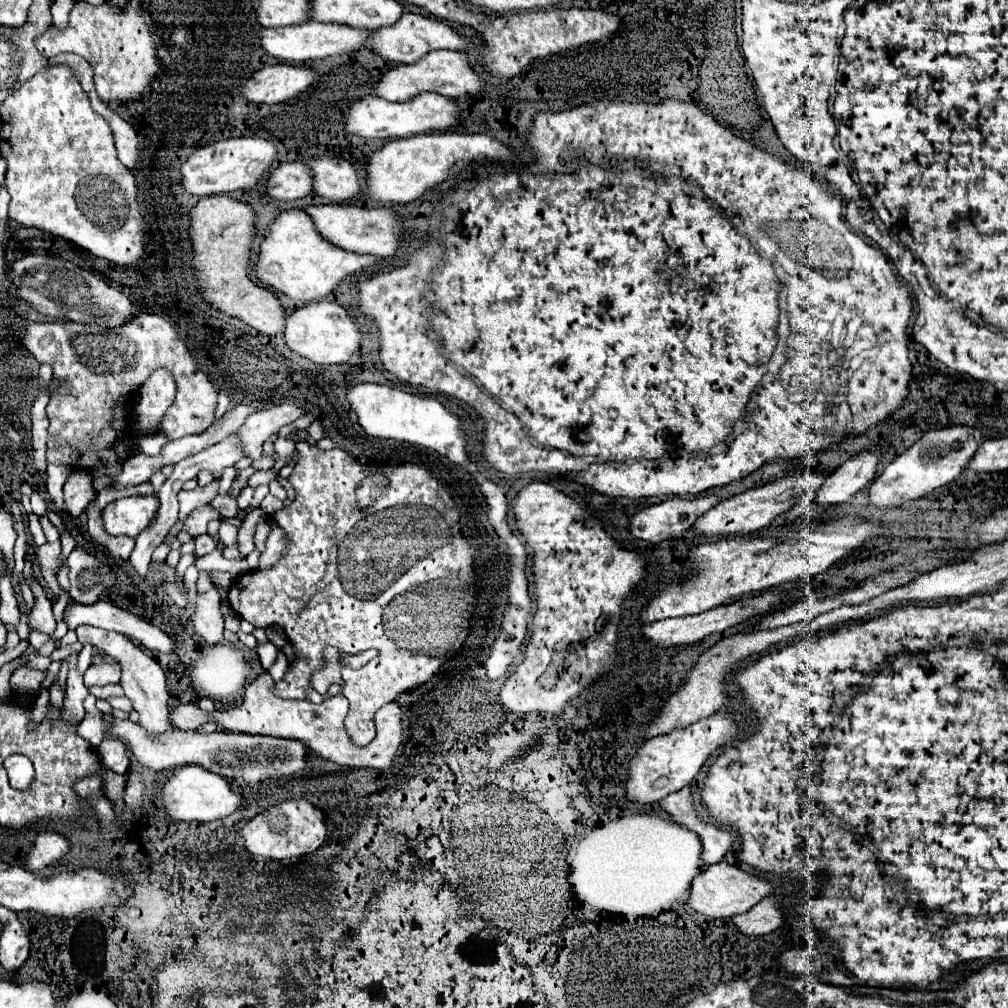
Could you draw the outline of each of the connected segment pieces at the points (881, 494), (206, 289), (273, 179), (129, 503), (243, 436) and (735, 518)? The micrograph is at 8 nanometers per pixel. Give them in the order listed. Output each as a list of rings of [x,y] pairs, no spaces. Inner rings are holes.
[[[941,427],[927,431],[905,453],[895,457],[879,477],[873,479],[867,495],[871,507],[901,507],[905,501],[927,497],[931,491],[951,483],[963,473],[967,461],[975,455],[975,449],[983,441],[983,435],[973,427]]]
[[[227,195],[203,197],[189,211],[189,239],[193,245],[193,275],[197,279],[201,299],[213,309],[235,317],[265,335],[283,331],[285,311],[275,293],[261,289],[249,279],[249,251],[255,235],[255,213],[247,203]]]
[[[299,161],[281,163],[267,177],[267,195],[279,201],[295,201],[311,193],[311,173]]]
[[[125,497],[109,503],[103,511],[105,529],[111,535],[137,537],[153,519],[159,509],[159,499],[149,497]]]
[[[283,403],[277,407],[265,409],[265,411],[251,413],[237,431],[243,455],[253,459],[253,461],[259,459],[261,457],[261,445],[271,435],[275,435],[283,425],[293,423],[301,415],[303,415],[303,411],[295,403]]]
[[[811,473],[811,475],[801,475],[801,477],[793,475],[793,477],[777,479],[773,483],[763,485],[763,487],[749,489],[749,491],[739,493],[739,495],[733,495],[729,499],[723,499],[719,505],[711,507],[707,513],[703,513],[693,523],[691,531],[695,535],[703,535],[703,537],[711,537],[711,535],[749,535],[749,533],[761,531],[763,527],[767,527],[773,521],[773,517],[787,511],[805,491],[819,489],[819,485],[823,485],[825,479],[827,479],[827,473]]]

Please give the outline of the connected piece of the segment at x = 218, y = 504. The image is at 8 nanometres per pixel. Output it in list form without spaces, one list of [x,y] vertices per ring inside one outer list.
[[[240,493],[234,498],[230,498],[227,494],[217,495],[211,501],[211,506],[216,509],[223,517],[233,518],[238,511],[237,498],[239,495]]]

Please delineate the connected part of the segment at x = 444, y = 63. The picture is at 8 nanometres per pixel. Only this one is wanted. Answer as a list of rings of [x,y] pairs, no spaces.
[[[429,51],[415,63],[387,69],[387,73],[383,73],[383,77],[375,83],[375,95],[385,101],[405,101],[425,91],[455,99],[461,95],[477,95],[481,89],[483,83],[479,79],[479,69],[469,63],[465,53],[459,51]]]

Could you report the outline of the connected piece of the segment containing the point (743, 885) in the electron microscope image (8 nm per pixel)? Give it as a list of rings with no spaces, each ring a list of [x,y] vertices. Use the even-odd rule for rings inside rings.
[[[721,861],[721,863],[707,867],[693,879],[693,887],[691,887],[687,905],[703,917],[725,917],[727,919],[727,917],[747,913],[753,905],[757,905],[763,897],[771,893],[773,893],[773,885],[769,881],[743,873],[739,867],[733,867],[727,861]]]

